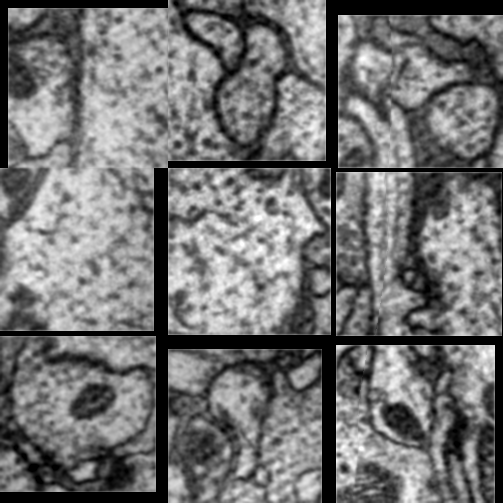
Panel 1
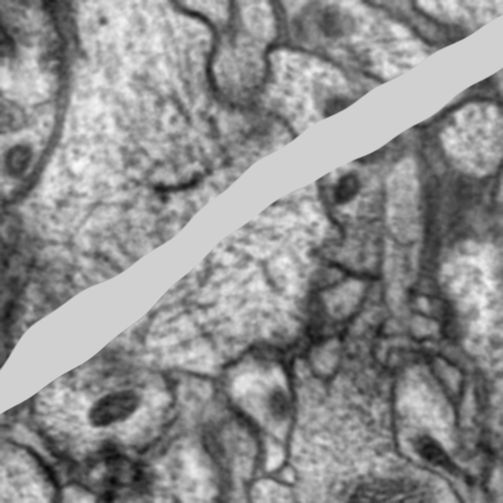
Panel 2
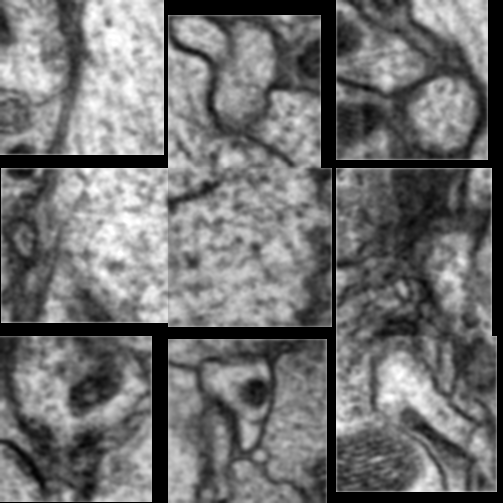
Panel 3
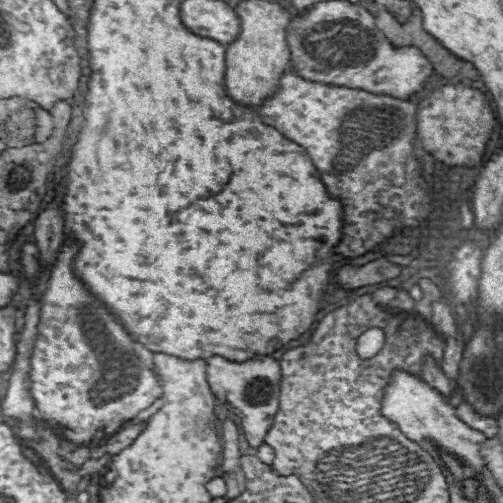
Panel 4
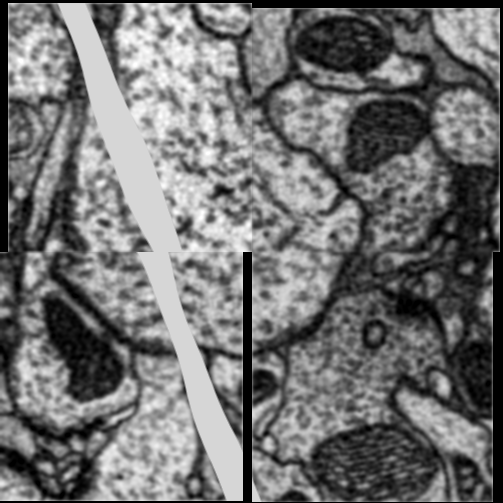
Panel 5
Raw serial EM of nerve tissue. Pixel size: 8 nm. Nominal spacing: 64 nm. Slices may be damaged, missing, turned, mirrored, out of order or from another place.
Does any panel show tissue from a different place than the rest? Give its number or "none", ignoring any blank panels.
none

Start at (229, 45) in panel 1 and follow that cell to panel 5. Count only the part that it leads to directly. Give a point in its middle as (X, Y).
(222, 13)

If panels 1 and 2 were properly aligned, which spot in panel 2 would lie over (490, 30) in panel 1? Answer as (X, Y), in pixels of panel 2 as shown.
(476, 9)

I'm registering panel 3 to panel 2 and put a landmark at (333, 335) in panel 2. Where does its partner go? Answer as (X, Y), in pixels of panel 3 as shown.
(325, 319)

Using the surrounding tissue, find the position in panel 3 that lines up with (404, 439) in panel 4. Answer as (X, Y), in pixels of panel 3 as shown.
(397, 427)

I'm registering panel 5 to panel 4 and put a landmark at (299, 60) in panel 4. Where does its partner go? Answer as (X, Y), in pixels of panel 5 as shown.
(308, 63)

